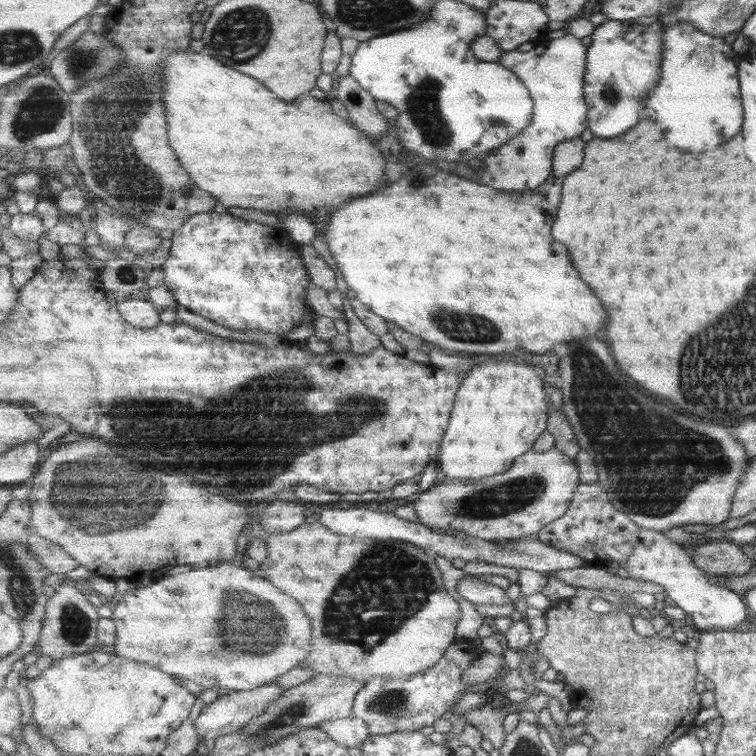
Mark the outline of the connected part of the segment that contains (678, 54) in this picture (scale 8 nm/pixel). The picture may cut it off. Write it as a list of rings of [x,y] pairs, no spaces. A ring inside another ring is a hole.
[[[678,21],[673,26],[665,26],[662,31],[662,68],[660,80],[650,90],[644,100],[644,110],[648,118],[652,118],[664,132],[666,140],[684,150],[688,154],[702,154],[718,148],[728,142],[742,130],[742,100],[740,100],[740,82],[738,82],[738,62],[742,62],[742,54],[733,51],[723,37],[710,36],[698,30],[692,23]]]

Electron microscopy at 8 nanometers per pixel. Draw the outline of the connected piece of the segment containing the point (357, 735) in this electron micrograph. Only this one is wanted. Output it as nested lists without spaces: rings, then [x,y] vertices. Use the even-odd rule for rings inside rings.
[[[354,716],[332,720],[314,728],[326,730],[334,740],[342,744],[342,746],[346,746],[346,748],[362,749],[364,743],[372,736],[369,725],[364,720]]]

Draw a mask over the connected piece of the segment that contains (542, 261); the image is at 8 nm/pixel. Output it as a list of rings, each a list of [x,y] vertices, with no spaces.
[[[432,162],[413,163],[410,172],[406,172],[396,182],[386,184],[386,188],[376,190],[374,194],[356,198],[354,202],[346,204],[342,210],[334,214],[330,224],[322,237],[329,245],[330,252],[343,274],[345,281],[358,298],[376,314],[380,314],[386,321],[394,322],[406,332],[423,338],[428,345],[438,344],[448,350],[458,352],[474,352],[474,354],[502,354],[512,348],[526,348],[536,354],[550,352],[558,342],[570,342],[576,338],[586,338],[596,334],[604,326],[604,310],[590,288],[578,278],[576,270],[570,264],[566,246],[556,242],[552,236],[554,222],[558,220],[558,206],[552,204],[546,196],[538,196],[536,190],[530,192],[498,192],[494,188],[486,188],[478,182],[468,178],[460,178],[452,172],[446,172],[445,166],[438,166]]]

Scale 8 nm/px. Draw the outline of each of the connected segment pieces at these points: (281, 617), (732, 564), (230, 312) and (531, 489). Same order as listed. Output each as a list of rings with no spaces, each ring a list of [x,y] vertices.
[[[242,558],[203,566],[176,576],[168,575],[168,578],[160,579],[156,583],[149,584],[143,581],[135,589],[128,590],[120,602],[113,603],[115,612],[113,619],[118,628],[118,641],[115,644],[115,653],[125,657],[127,660],[134,660],[161,669],[174,677],[183,677],[184,680],[189,679],[202,686],[204,690],[230,689],[234,692],[255,690],[256,688],[272,685],[283,674],[294,670],[294,668],[301,667],[314,650],[314,638],[312,638],[314,632],[312,632],[310,616],[306,614],[304,606],[294,596],[286,594],[286,592],[281,588],[276,588],[276,586],[266,576],[245,567],[242,563]]]
[[[713,540],[686,552],[702,572],[716,579],[726,574],[746,574],[755,565],[754,559],[746,556],[740,545],[727,540]]]
[[[214,211],[194,215],[184,227],[175,231],[172,241],[170,257],[162,268],[165,272],[164,284],[176,295],[180,306],[208,316],[210,320],[216,320],[232,330],[264,330],[285,338],[294,328],[307,322],[308,314],[318,317],[308,299],[308,286],[312,284],[312,278],[302,254],[303,245],[294,241],[286,228],[252,221],[248,224],[232,214]]]
[[[554,448],[548,453],[528,452],[514,462],[510,471],[483,479],[464,479],[462,477],[448,477],[441,484],[432,487],[421,496],[413,505],[420,518],[420,522],[432,530],[442,532],[465,532],[466,535],[484,540],[503,542],[510,538],[524,538],[536,536],[548,524],[555,523],[566,516],[574,491],[581,482],[581,473],[574,459],[570,459],[559,449]]]

